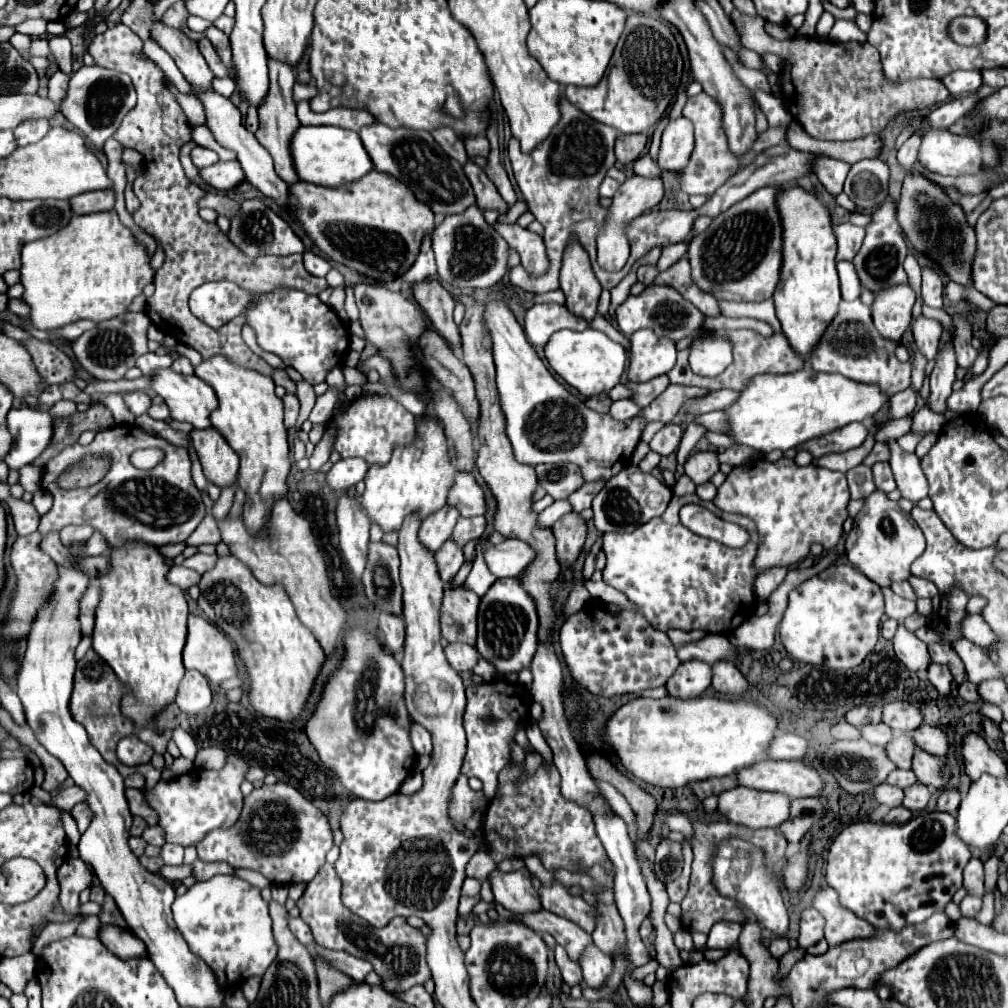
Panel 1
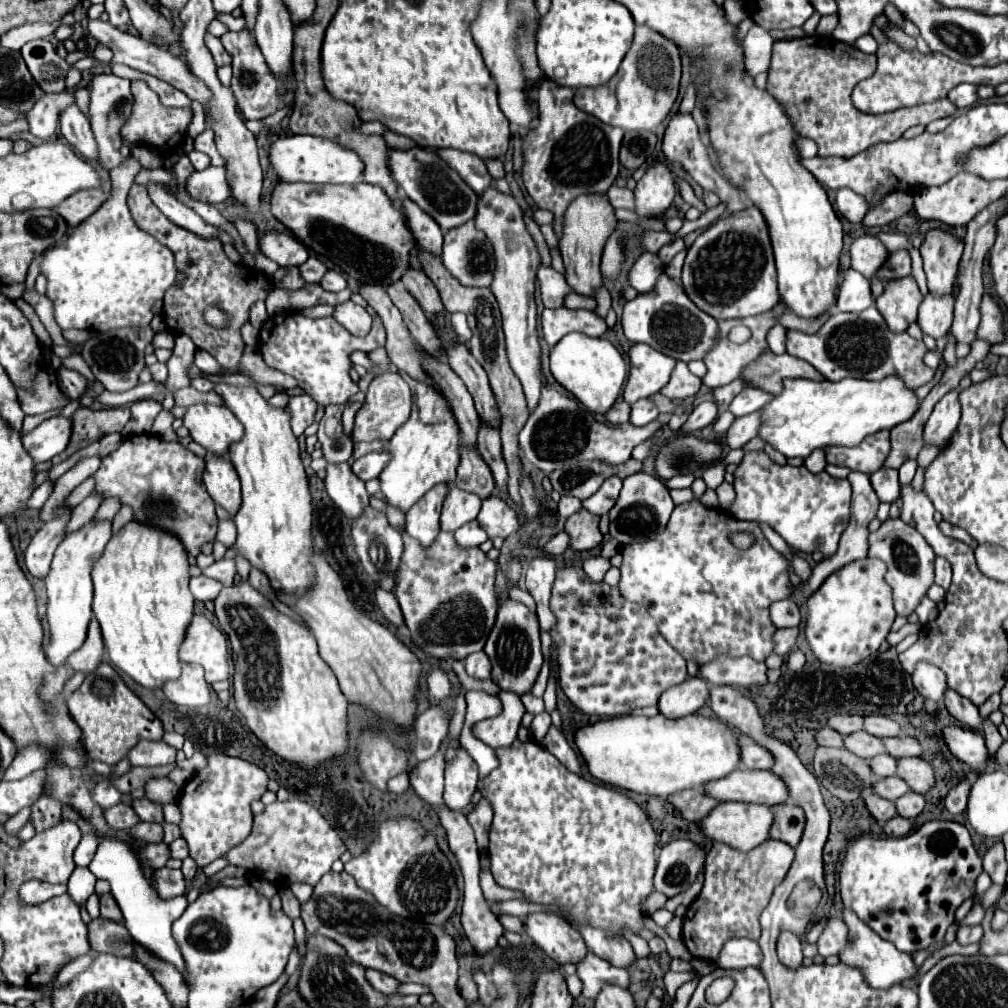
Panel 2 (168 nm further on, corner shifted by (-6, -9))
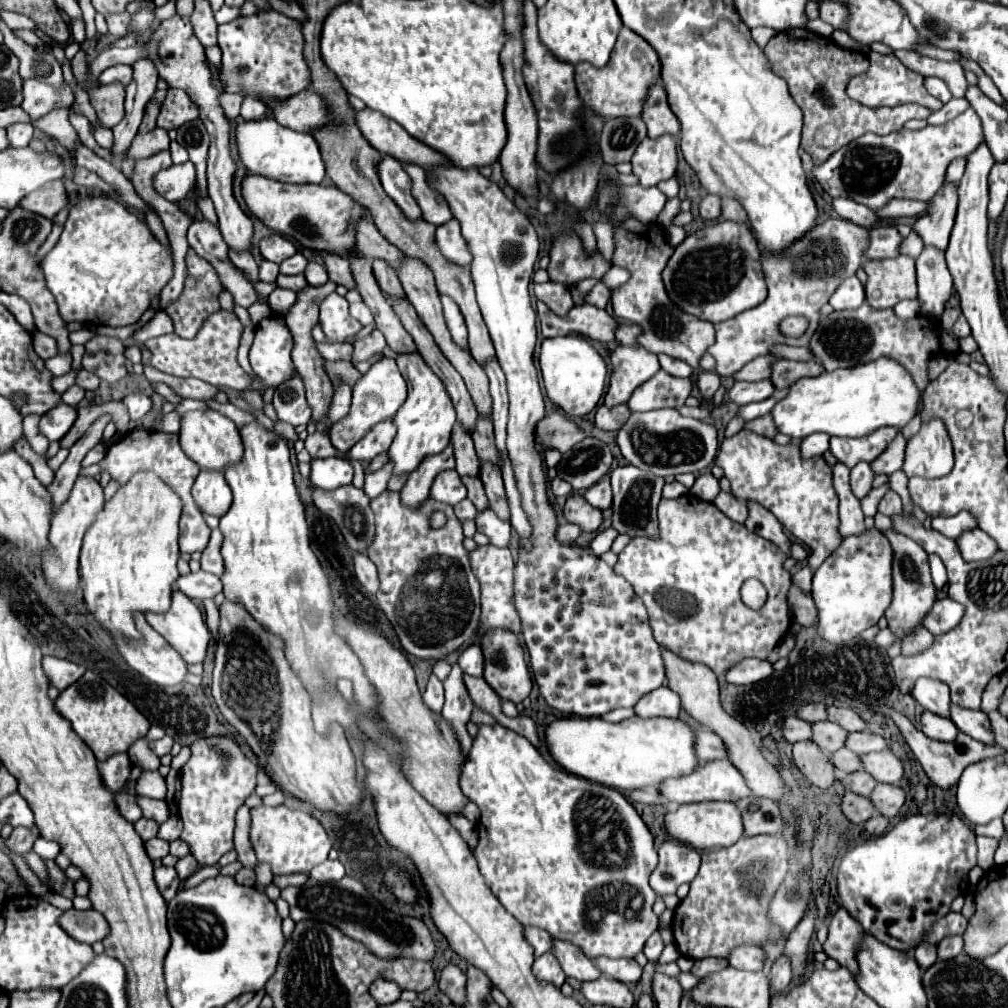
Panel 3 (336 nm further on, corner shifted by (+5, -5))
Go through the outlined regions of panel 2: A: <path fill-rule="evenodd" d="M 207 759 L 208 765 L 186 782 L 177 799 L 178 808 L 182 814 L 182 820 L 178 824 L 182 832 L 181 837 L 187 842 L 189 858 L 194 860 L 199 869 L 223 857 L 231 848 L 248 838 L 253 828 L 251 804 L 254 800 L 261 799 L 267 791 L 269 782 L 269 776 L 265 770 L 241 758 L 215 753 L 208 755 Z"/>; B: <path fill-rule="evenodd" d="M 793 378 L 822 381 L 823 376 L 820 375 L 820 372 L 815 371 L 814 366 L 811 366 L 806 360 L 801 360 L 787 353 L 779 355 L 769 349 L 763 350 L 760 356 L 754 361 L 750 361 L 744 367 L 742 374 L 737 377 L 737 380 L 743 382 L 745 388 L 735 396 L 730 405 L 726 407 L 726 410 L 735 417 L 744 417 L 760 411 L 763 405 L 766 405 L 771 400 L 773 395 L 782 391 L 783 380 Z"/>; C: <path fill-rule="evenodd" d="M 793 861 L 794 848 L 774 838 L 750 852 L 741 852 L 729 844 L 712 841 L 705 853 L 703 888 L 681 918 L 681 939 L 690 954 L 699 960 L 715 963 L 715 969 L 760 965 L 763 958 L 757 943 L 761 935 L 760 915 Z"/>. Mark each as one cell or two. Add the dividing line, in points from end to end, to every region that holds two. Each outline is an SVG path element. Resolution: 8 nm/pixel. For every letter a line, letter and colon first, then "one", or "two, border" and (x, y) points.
A: one
B: two, border (745, 387), (757, 387), (772, 395)
C: two, border (756, 941), (743, 936), (731, 937), (721, 946), (715, 962)

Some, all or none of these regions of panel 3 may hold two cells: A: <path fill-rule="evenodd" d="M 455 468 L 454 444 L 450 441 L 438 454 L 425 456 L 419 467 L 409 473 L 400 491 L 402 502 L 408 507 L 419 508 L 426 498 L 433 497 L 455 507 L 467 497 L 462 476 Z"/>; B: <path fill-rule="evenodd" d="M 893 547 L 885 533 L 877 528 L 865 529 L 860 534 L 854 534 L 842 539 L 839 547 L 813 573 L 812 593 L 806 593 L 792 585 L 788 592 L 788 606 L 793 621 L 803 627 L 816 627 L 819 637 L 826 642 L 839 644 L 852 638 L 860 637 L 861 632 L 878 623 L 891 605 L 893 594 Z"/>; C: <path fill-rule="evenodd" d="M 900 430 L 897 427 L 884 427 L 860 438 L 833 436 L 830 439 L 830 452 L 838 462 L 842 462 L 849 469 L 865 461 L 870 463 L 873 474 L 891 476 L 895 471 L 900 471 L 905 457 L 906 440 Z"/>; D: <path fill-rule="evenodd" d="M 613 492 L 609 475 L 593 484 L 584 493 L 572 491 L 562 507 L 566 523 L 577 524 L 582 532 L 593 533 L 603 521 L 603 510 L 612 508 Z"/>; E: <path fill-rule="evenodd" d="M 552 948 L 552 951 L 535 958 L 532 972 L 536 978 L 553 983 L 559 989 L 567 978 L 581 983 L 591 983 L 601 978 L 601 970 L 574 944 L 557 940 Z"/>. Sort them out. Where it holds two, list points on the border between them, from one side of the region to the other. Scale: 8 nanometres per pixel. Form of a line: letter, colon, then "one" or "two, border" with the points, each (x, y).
A: two, border (454, 469), (444, 469), (434, 478), (429, 490), (430, 496)
B: two, border (812, 593), (812, 600), (817, 610), (817, 626)
C: two, border (899, 430), (881, 453), (869, 462)
D: two, border (582, 493), (594, 507), (601, 511)
E: two, border (552, 951), (558, 964), (568, 977)

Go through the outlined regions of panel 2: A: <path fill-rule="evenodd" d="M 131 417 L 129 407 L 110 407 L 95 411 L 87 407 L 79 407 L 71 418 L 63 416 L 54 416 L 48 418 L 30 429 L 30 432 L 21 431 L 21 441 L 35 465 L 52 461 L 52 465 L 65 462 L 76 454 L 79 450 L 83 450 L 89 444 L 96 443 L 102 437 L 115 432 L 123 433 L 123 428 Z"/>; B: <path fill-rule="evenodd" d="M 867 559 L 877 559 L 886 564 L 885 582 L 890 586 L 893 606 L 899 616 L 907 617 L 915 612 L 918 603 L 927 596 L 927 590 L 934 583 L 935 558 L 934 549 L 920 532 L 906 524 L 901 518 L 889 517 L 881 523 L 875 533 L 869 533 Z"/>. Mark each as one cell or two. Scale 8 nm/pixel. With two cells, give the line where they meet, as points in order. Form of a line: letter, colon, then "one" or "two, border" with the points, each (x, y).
A: two, border (71, 418), (71, 432), (68, 442), (64, 449), (52, 460)
B: one

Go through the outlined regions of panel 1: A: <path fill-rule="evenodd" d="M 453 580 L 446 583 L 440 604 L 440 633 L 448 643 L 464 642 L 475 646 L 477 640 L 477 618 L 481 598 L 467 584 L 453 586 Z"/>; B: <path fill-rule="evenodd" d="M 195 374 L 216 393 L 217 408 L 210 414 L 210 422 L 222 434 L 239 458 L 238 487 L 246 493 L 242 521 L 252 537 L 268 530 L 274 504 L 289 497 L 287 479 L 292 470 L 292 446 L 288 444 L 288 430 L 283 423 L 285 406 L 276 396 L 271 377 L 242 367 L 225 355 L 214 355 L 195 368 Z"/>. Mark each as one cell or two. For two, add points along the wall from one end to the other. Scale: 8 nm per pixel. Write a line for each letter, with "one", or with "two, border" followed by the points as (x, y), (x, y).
A: one
B: one

